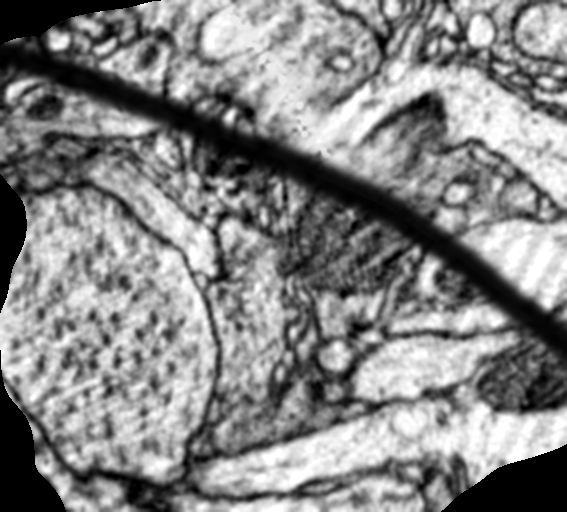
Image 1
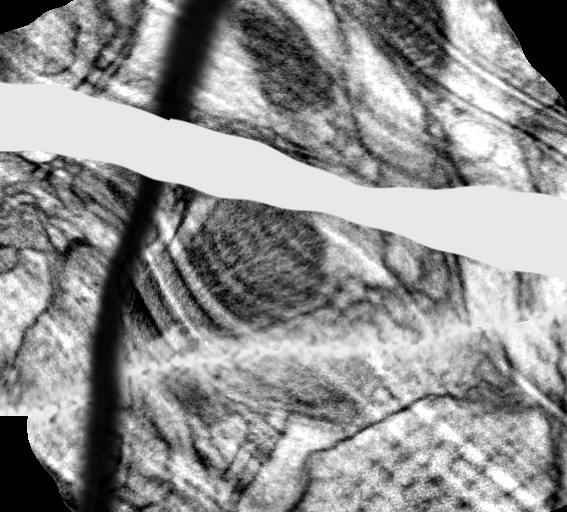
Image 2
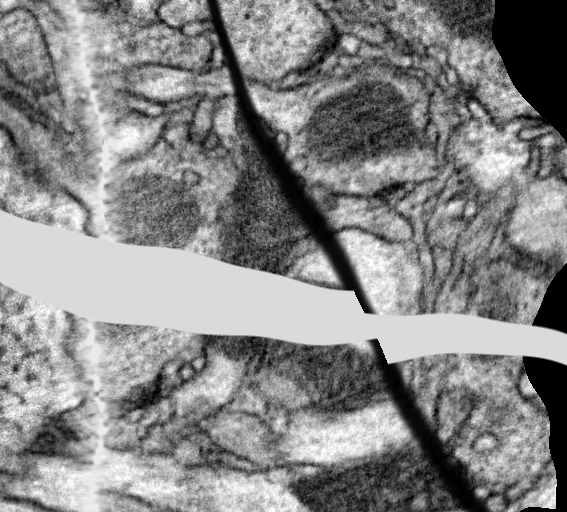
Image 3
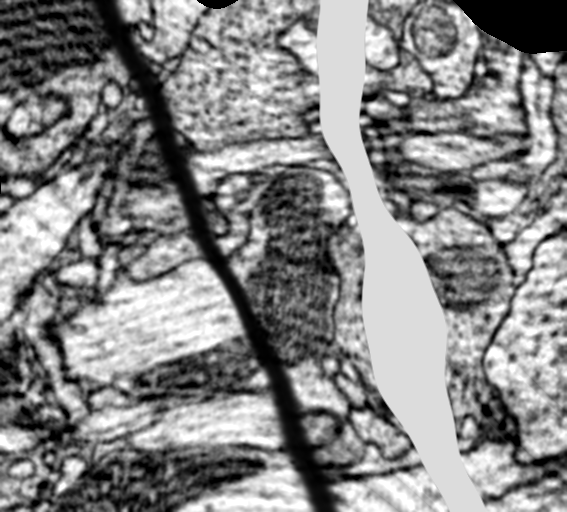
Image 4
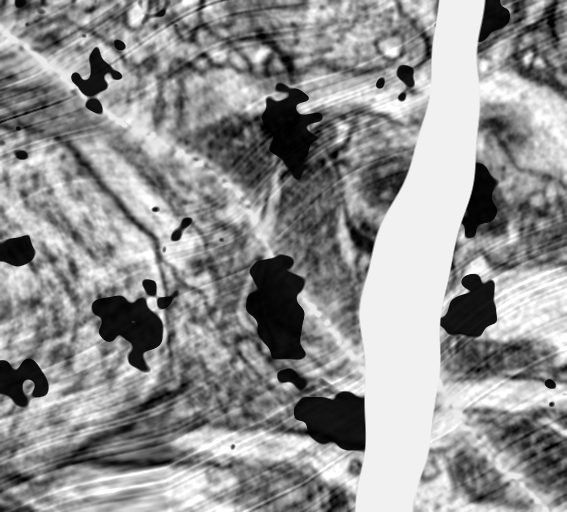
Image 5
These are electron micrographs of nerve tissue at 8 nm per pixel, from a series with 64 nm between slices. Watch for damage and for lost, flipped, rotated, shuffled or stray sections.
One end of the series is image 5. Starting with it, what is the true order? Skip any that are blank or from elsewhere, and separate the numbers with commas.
5, 1, 2, 4, 3

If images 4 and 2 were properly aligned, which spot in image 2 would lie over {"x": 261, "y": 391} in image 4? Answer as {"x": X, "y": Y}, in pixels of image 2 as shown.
{"x": 348, "y": 112}

